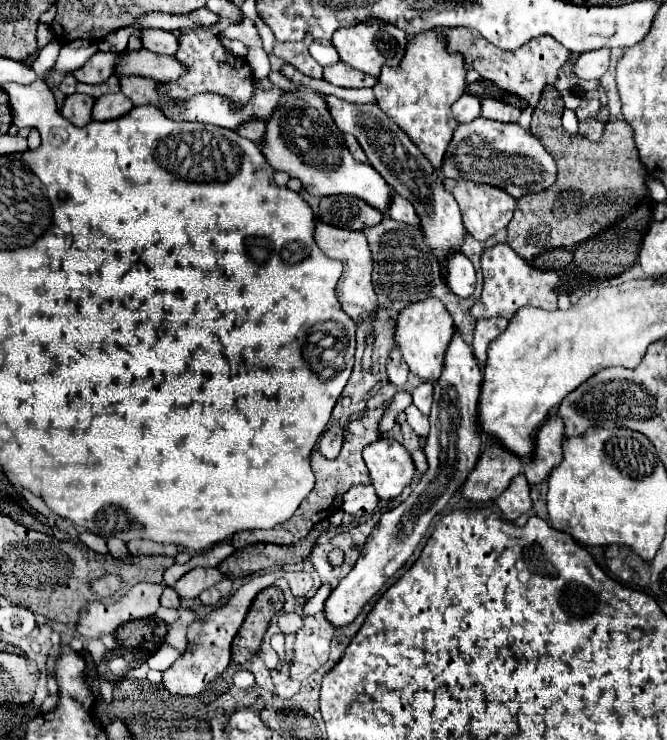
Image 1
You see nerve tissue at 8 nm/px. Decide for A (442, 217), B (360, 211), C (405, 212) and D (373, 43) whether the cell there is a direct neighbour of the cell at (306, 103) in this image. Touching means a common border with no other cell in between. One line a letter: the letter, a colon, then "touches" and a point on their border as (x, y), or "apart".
A: touches (381, 176)
B: touches (357, 198)
C: touches (390, 204)
D: apart

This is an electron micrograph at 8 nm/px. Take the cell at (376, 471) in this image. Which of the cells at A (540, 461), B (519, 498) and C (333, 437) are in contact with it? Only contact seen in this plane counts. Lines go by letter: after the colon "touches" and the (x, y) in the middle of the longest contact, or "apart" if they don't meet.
A: apart
B: apart
C: apart

